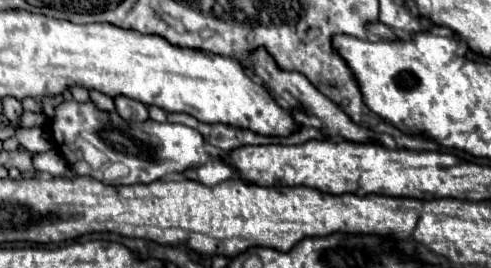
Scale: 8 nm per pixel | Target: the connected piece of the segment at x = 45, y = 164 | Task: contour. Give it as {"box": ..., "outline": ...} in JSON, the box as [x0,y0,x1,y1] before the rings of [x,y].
{"box":[33,149,67,177],"outline":[[[49,149],[49,151],[43,151],[43,153],[35,153],[33,155],[33,167],[39,169],[39,171],[47,171],[53,177],[61,177],[61,175],[67,173],[67,163],[55,149]]]}

